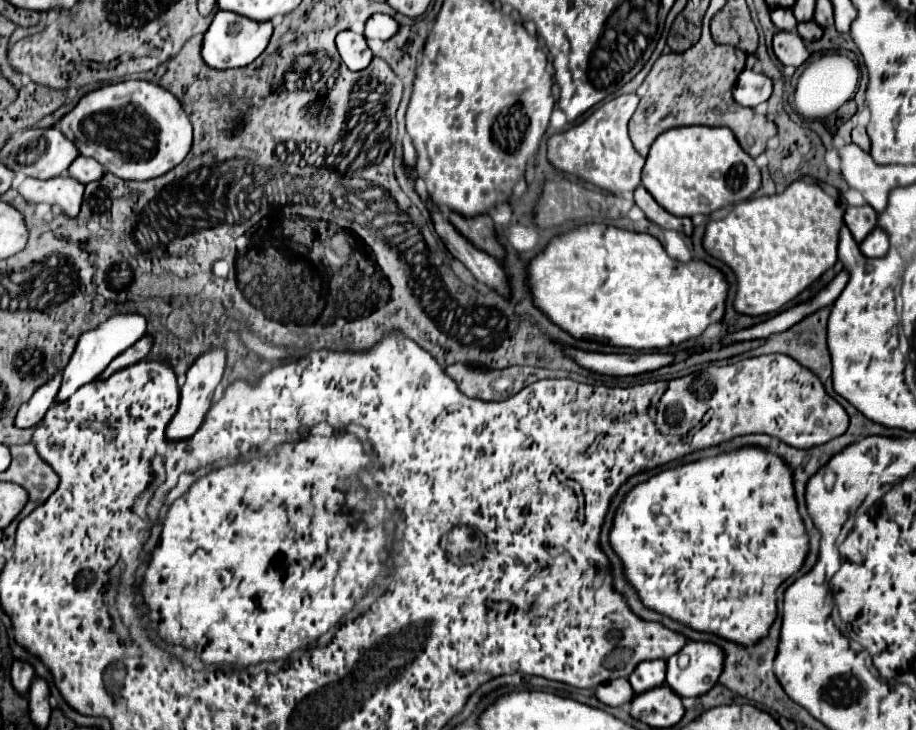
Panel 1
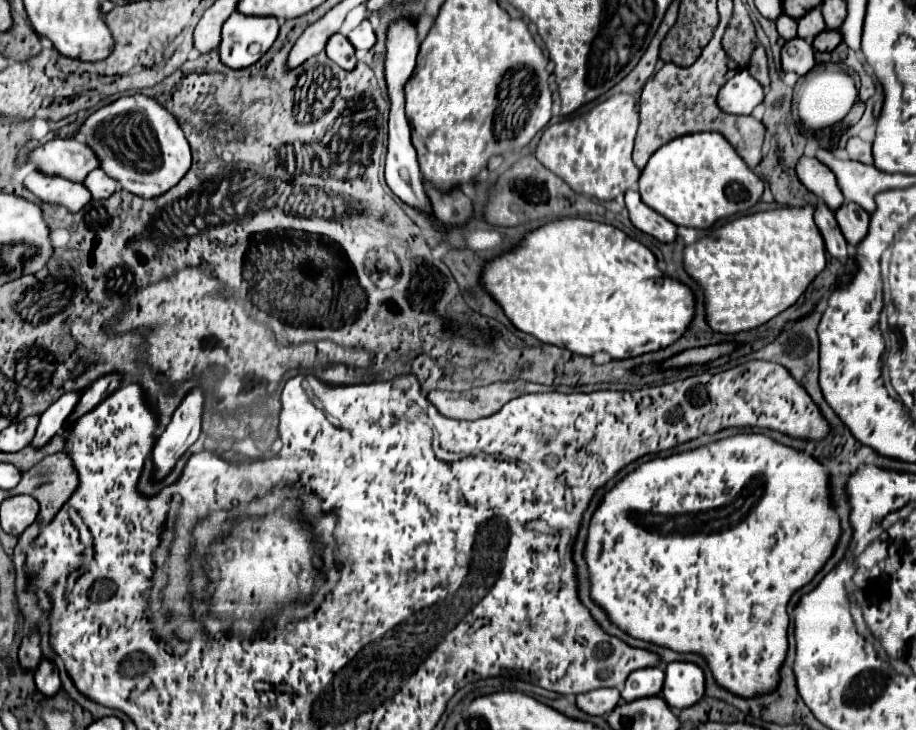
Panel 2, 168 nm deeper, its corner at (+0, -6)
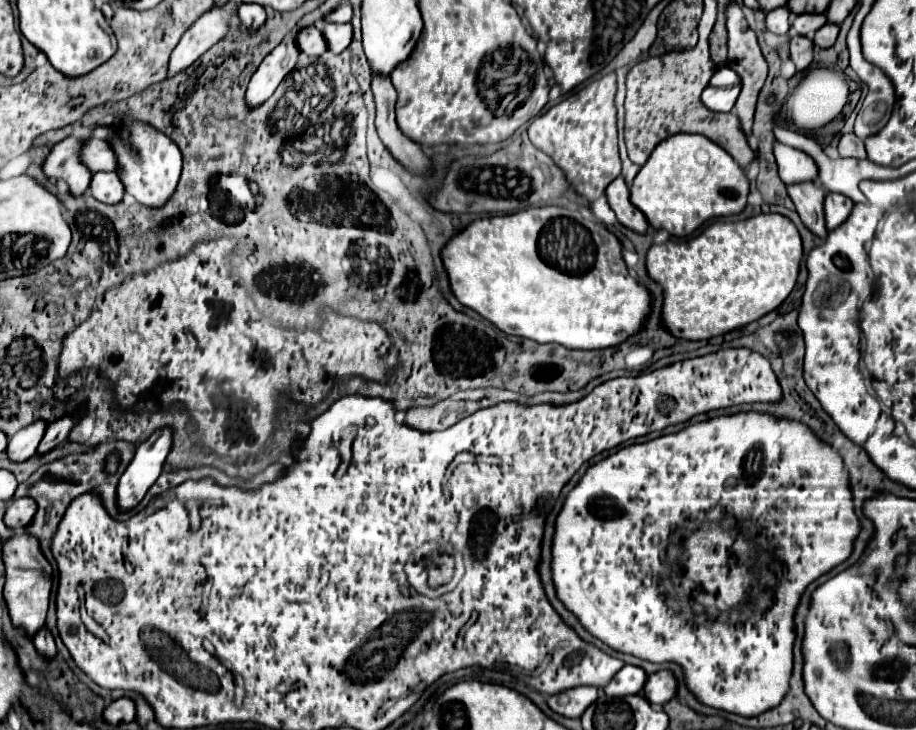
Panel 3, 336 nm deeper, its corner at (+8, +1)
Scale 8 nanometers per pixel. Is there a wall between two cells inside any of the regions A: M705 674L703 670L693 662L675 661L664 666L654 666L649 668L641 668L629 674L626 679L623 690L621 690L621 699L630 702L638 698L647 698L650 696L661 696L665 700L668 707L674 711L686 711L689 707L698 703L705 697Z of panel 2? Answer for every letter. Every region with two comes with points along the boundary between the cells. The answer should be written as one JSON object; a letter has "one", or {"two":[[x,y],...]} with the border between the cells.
{"A":{"two":[[664,666],[664,678],[660,695]]}}

